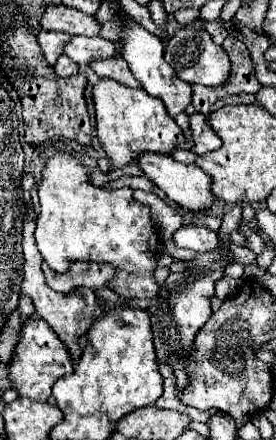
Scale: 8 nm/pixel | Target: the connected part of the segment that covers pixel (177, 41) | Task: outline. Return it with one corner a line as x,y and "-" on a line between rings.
184,27
176,31
170,37
168,45
164,47
164,59
170,65
184,65
176,71
176,75
186,83
224,83
230,75
230,59
226,51
220,45
216,45
208,35
208,31
202,27
200,29

